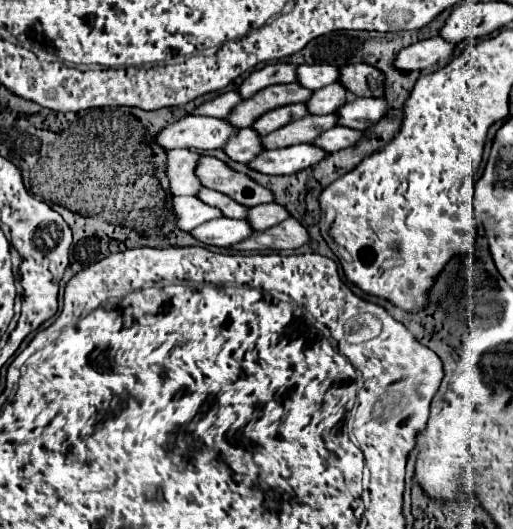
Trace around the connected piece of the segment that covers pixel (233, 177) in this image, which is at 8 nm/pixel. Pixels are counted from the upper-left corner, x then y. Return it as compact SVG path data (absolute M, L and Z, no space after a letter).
M203 156L197 166L197 176L201 178L203 186L211 190L221 190L223 194L231 196L233 200L245 206L257 206L265 202L273 202L275 196L269 188L257 184L247 174L229 168L219 158Z

